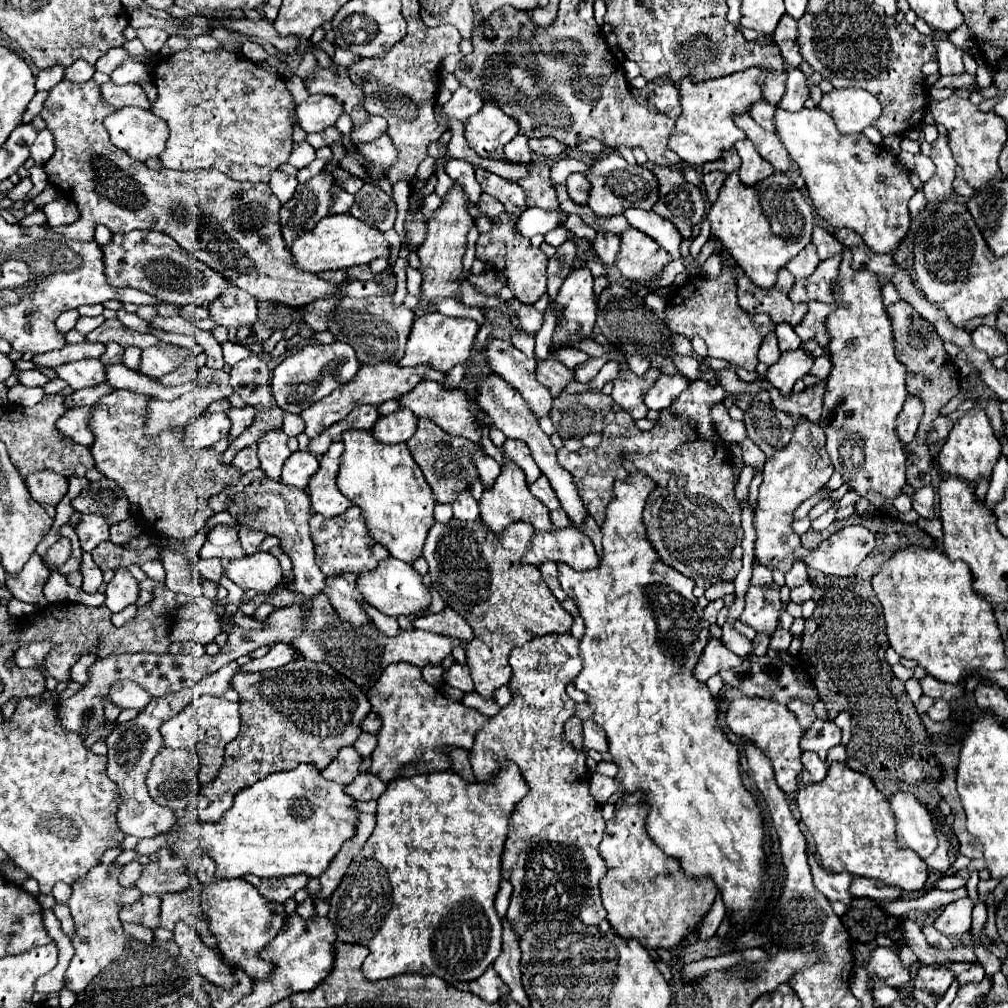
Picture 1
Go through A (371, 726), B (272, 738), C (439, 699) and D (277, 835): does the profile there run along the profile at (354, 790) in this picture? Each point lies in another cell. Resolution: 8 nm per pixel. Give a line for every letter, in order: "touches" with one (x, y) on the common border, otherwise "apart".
A: apart
B: apart
C: touches (378, 776)
D: touches (347, 794)

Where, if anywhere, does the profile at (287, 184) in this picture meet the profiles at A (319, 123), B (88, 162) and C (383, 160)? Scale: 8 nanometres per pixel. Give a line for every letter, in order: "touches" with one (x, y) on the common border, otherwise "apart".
A: apart
B: touches (274, 193)
C: apart

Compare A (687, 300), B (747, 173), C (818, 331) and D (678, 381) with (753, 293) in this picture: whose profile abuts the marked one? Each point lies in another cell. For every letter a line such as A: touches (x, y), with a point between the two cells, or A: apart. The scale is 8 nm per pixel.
A: touches (737, 299)
B: apart
C: touches (803, 316)
D: apart

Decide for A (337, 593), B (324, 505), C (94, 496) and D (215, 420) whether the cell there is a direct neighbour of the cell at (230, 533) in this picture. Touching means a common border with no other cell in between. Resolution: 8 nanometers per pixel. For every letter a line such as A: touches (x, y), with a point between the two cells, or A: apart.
A: apart
B: apart
C: apart
D: apart

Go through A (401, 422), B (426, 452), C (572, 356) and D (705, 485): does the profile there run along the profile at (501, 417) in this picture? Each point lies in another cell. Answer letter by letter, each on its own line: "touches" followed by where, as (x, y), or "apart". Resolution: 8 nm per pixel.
A: apart
B: apart
C: apart
D: touches (572, 481)

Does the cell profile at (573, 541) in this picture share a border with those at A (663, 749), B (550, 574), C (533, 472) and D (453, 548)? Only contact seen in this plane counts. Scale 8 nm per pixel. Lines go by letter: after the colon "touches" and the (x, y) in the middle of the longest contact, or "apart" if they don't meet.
A: touches (581, 570)
B: touches (550, 560)
C: apart
D: touches (526, 551)

